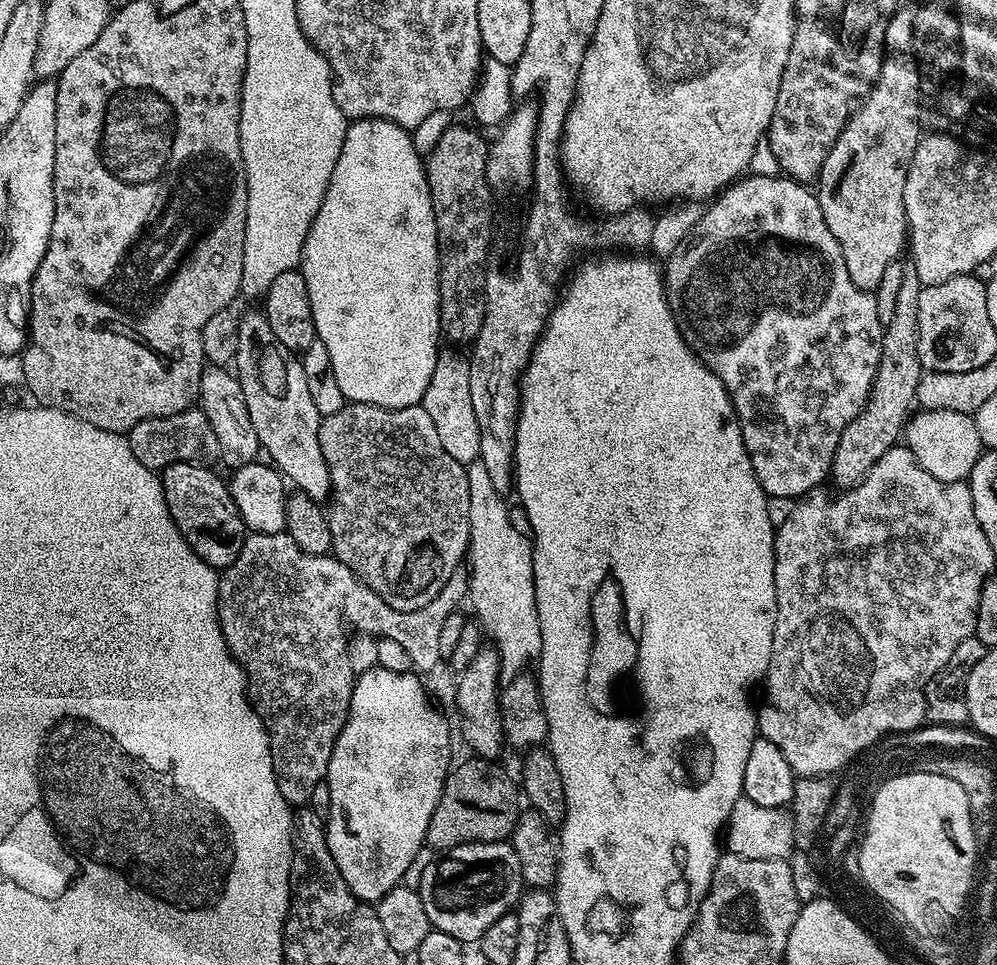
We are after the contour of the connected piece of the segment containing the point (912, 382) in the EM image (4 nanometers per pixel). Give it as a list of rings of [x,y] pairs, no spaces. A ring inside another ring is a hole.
[[[911,266],[905,267],[900,273],[898,298],[894,298],[894,318],[884,325],[882,358],[878,358],[878,370],[874,374],[868,401],[858,418],[842,430],[842,438],[838,438],[838,446],[834,450],[830,480],[837,484],[837,489],[852,488],[862,482],[870,466],[874,466],[886,450],[897,447],[904,426],[917,407],[918,382],[922,375],[918,358],[918,294],[921,287],[918,274]]]

